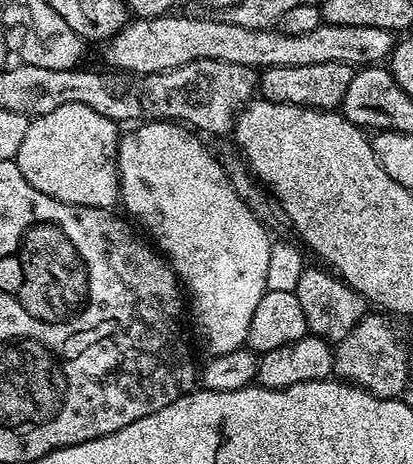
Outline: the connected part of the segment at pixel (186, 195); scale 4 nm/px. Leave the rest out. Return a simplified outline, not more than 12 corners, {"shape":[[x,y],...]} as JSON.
{"shape":[[192,129],[117,144],[119,198],[210,355],[242,349],[273,246]]}

